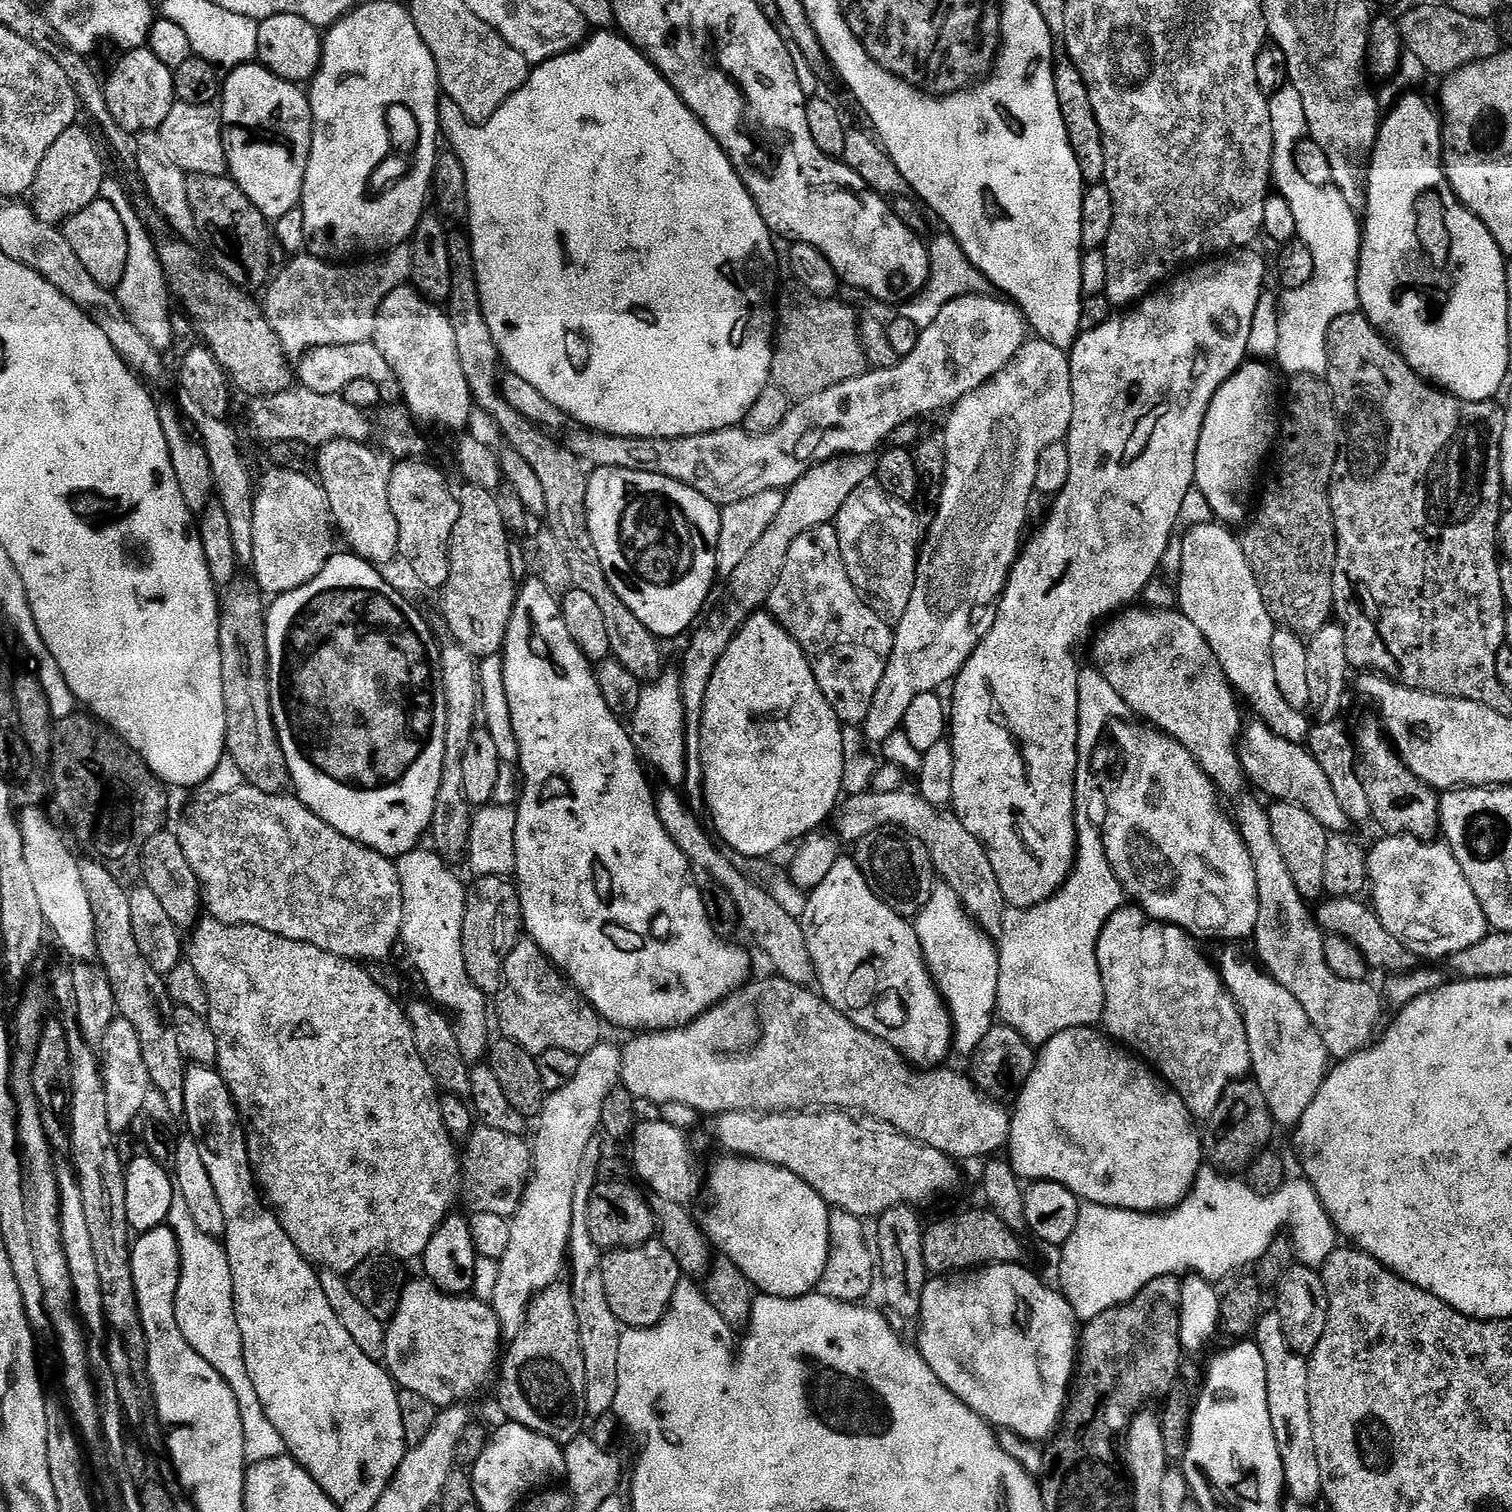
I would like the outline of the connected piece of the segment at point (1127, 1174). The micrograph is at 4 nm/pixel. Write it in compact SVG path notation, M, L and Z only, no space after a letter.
M1092 1026L1071 1028L1050 1038L1039 1049L1034 1063L1029 1067L1028 1076L1025 1077L1019 1088L1020 1097L1016 1100L1016 1109L1011 1109L1010 1112L1006 1143L1007 1151L1012 1151L1010 1163L1017 1177L1024 1179L1025 1176L1028 1180L1060 1183L1081 1201L1111 1208L1124 1208L1128 1212L1164 1214L1181 1204L1188 1195L1201 1170L1202 1161L1200 1159L1204 1156L1203 1150L1200 1149L1200 1136L1196 1133L1195 1126L1197 1127L1197 1125L1194 1123L1194 1118L1188 1113L1188 1107L1182 1102L1180 1095L1173 1088L1169 1088L1145 1061L1131 1051L1125 1050L1119 1043L1113 1042L1103 1031Z

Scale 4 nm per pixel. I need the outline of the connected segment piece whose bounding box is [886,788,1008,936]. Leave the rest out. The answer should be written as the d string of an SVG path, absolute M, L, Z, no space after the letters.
M896 788L896 796L886 800L886 820L890 820L890 828L904 831L923 845L932 860L933 871L958 894L969 916L992 936L1008 905L980 840L969 834L954 814L941 810L918 792L902 788Z

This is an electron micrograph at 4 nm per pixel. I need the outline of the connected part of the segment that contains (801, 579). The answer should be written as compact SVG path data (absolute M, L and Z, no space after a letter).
M832 524L811 528L798 538L794 538L794 546L790 546L790 554L786 554L786 566L782 566L782 574L768 596L766 608L772 619L784 628L790 639L804 651L804 657L808 659L814 678L826 702L840 719L841 725L863 725L865 718L870 714L874 694L878 694L878 686L890 662L894 628L865 599L853 573L844 565L836 529Z

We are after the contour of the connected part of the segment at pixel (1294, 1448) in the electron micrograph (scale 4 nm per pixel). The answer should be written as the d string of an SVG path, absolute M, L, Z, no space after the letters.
M1275 1310L1265 1311L1256 1321L1254 1343L1258 1350L1262 1350L1262 1362L1266 1364L1270 1426L1274 1426L1274 1438L1278 1442L1278 1454L1282 1458L1287 1495L1291 1499L1293 1496L1300 1504L1312 1504L1321 1499L1322 1480L1318 1454L1314 1450L1314 1426L1310 1422L1308 1360L1289 1347Z

